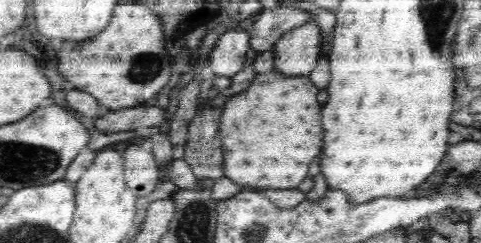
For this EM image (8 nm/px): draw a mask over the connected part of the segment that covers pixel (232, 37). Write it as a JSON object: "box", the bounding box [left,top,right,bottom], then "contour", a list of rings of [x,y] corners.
{"box":[208,30,250,77],"contour":[[[245,30],[223,32],[208,58],[209,75],[233,77],[245,67],[245,54],[250,49],[250,34]]]}

